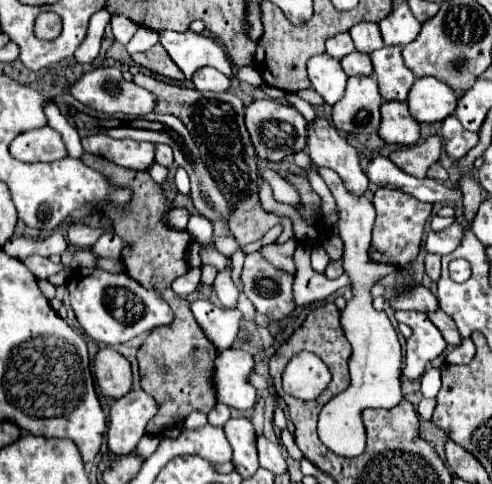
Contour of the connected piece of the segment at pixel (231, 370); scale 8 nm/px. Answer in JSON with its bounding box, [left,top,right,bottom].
[215,348,255,410]

